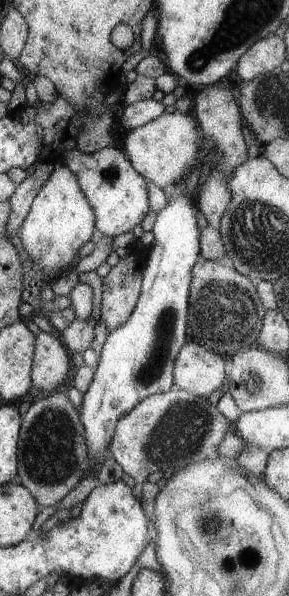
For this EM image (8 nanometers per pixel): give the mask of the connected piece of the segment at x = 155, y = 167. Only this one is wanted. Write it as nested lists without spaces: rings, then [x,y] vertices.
[[[176,110],[173,113],[165,112],[142,127],[128,131],[123,140],[123,152],[146,181],[165,188],[168,184],[176,184],[182,179],[188,181],[188,174],[197,166],[197,162],[201,162],[199,157],[202,141],[203,136],[197,122],[189,114]]]

